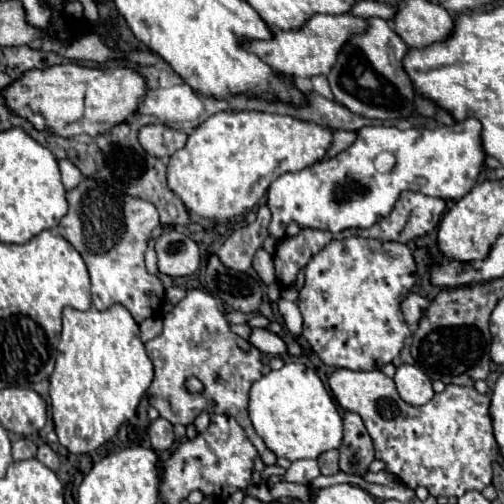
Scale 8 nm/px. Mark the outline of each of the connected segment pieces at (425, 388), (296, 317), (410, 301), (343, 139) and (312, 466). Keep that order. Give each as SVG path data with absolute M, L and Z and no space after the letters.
M417 365L397 367L397 373L393 379L401 399L411 405L425 405L435 395L431 387L431 379Z
M281 299L281 301L279 301L279 313L283 315L287 329L289 329L293 335L299 335L301 329L303 329L303 317L301 317L299 305L293 303L293 301Z
M409 293L403 301L401 301L401 313L405 317L405 323L415 329L419 319L421 319L421 313L429 307L429 301L417 293Z
M337 131L335 133L335 139L333 139L333 145L331 145L329 153L327 153L327 157L333 157L333 155L341 153L343 149L351 147L355 139L357 139L357 131Z
M299 459L299 461L293 461L291 467L285 471L285 481L307 485L319 475L321 473L319 473L319 465L315 459Z

